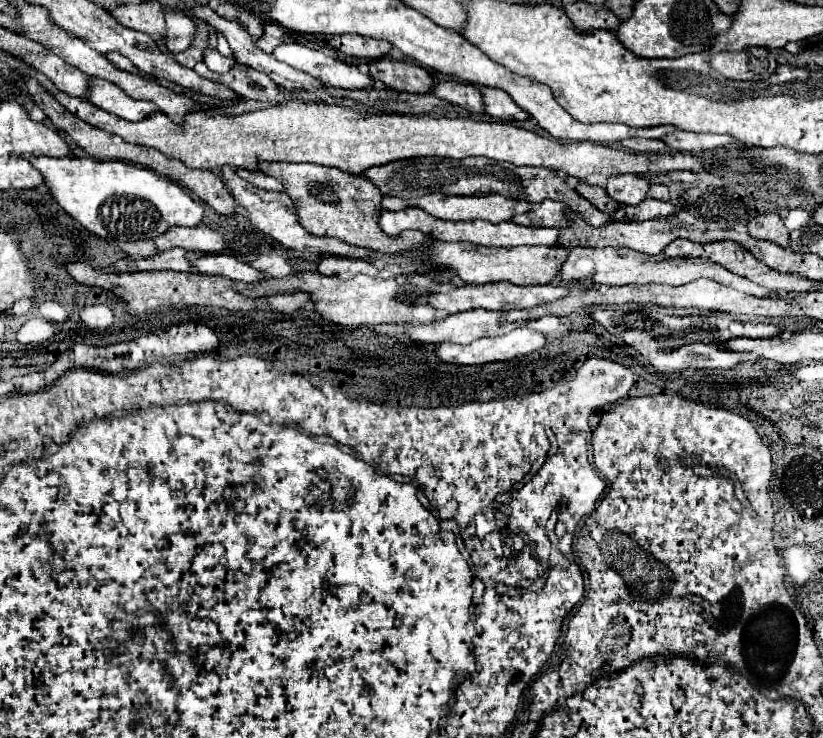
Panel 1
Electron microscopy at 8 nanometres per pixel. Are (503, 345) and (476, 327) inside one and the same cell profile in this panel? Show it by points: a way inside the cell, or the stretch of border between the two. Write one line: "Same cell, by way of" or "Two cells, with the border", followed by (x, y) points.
Two cells, with the border (439, 345), (448, 341), (455, 344), (467, 345), (471, 344), (471, 342), (480, 340), (481, 338), (497, 337), (508, 334), (517, 326)

